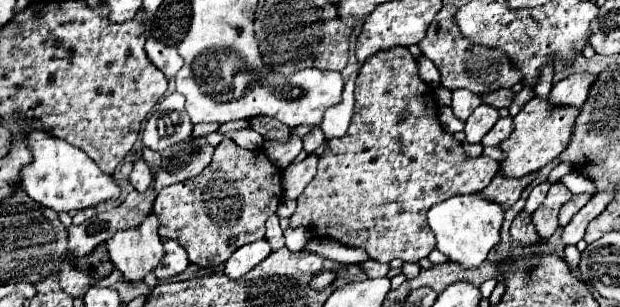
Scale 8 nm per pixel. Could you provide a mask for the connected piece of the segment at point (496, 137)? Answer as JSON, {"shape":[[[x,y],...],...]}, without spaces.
{"shape":[[[506,116],[506,118],[500,118],[496,122],[496,126],[482,138],[482,146],[498,146],[502,140],[506,140],[510,136],[510,132],[514,130],[514,124],[512,124],[512,118]]]}

